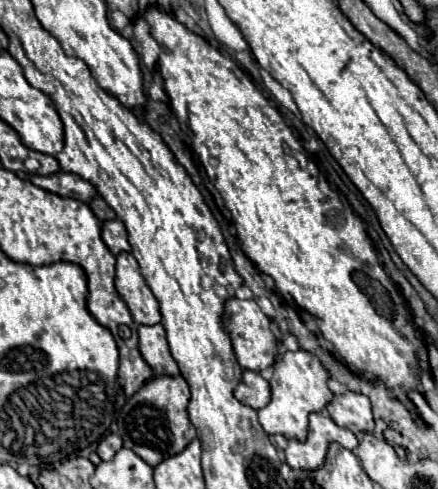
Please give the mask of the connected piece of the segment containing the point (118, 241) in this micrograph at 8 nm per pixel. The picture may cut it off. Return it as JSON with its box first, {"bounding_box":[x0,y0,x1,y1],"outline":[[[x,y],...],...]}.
{"bounding_box":[101,220,131,254],"outline":[[[105,220],[101,224],[101,238],[113,254],[131,250],[131,246],[127,242],[127,230],[121,220]]]}

